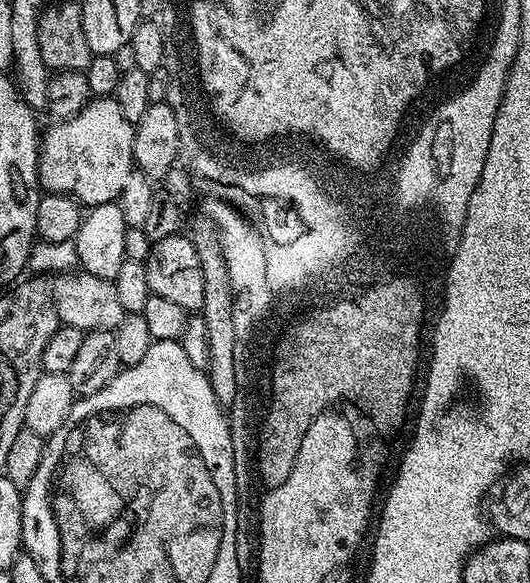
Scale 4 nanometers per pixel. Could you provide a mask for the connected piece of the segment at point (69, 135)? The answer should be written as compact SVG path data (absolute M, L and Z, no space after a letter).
M114 95L94 97L76 116L52 125L42 133L39 146L40 189L71 196L83 206L118 201L135 164L136 125L125 118Z

